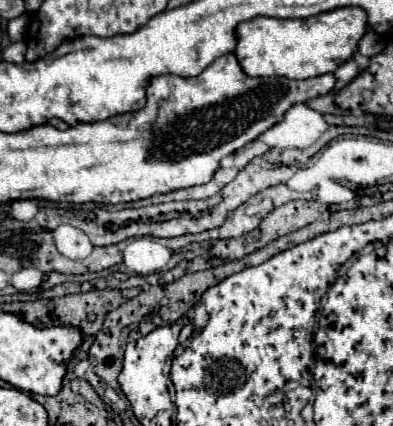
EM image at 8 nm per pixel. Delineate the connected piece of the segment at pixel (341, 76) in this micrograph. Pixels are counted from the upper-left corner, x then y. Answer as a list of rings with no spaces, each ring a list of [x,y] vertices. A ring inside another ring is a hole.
[[[346,61],[344,65],[340,65],[340,69],[334,71],[334,77],[336,77],[338,81],[348,83],[348,81],[352,81],[352,77],[356,77],[356,73],[360,73],[358,65],[356,65],[354,61]]]

